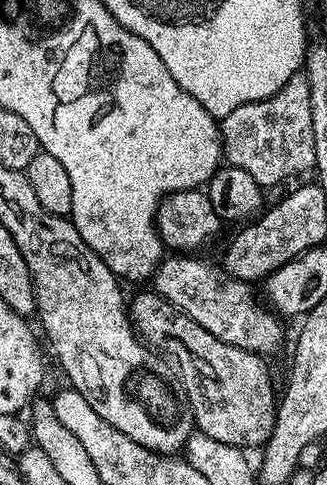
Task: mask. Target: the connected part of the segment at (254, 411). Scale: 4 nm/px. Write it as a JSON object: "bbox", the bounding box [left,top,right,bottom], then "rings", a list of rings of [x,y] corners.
{"bbox":[129,292,277,448],"rings":[[[154,292],[139,294],[135,299],[130,299],[129,317],[144,342],[152,347],[160,346],[155,348],[160,351],[168,350],[175,357],[175,362],[179,365],[179,378],[183,381],[182,393],[191,411],[194,429],[198,433],[213,440],[221,440],[221,444],[240,448],[248,448],[247,446],[259,448],[266,444],[275,428],[277,386],[275,390],[274,384],[271,383],[271,374],[263,363],[266,361],[260,355],[241,348],[233,348],[233,344],[217,340],[213,332],[205,332],[201,324],[185,316],[176,306],[169,304],[160,294]]]}

